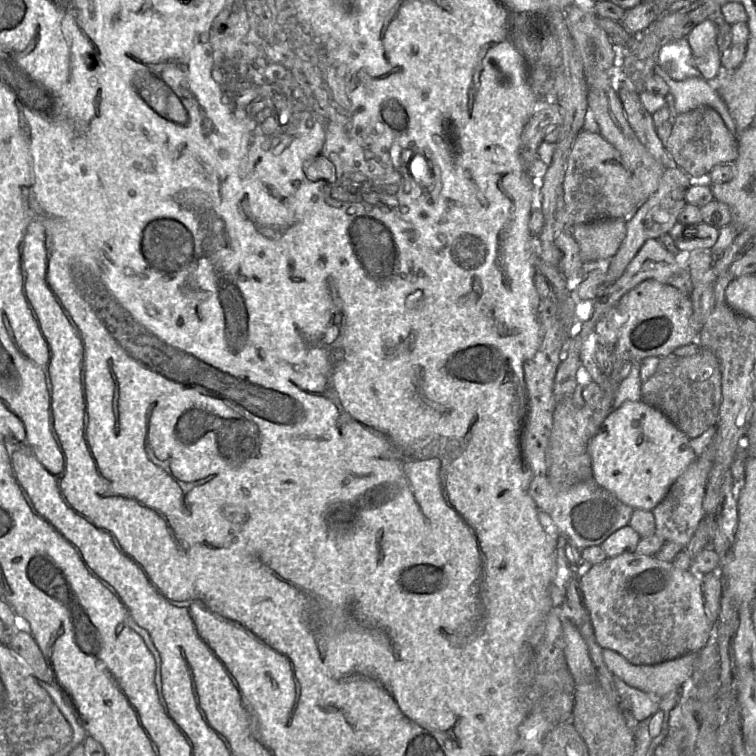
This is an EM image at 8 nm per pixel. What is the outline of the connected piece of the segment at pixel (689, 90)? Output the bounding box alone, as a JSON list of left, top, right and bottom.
[658,71,736,137]

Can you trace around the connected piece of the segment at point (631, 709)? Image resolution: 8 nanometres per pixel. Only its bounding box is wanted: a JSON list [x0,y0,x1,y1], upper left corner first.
[613,676,660,720]

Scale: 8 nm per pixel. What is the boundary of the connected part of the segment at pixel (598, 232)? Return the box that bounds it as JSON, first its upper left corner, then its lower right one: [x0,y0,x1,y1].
[571,218,626,263]

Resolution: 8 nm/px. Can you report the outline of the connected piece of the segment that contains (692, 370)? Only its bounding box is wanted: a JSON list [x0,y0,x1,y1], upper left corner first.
[641,347,722,439]

